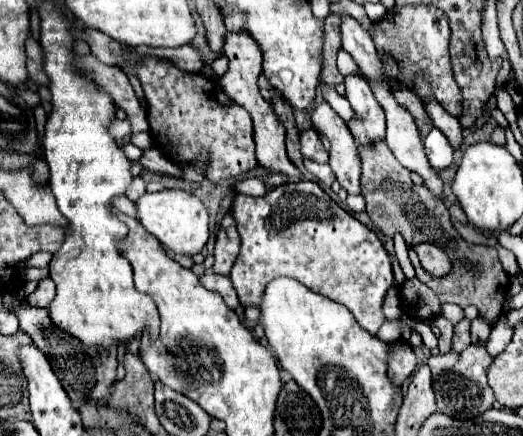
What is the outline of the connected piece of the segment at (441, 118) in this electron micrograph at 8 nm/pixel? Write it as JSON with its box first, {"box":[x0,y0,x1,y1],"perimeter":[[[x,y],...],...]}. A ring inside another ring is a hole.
{"box":[425,100,463,150],"perimeter":[[[435,100],[427,102],[427,104],[425,104],[425,110],[427,110],[427,114],[431,116],[433,126],[439,128],[439,130],[447,136],[447,140],[451,142],[453,150],[457,150],[457,148],[461,146],[461,142],[463,142],[463,130],[461,130],[461,126],[459,126],[459,120],[453,118],[451,114],[447,114],[447,112],[441,108],[441,104],[435,102]]]}

